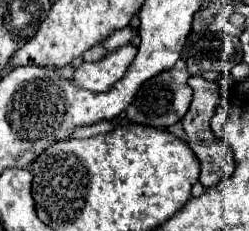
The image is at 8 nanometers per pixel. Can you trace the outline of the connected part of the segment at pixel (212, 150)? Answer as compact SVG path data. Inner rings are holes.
M190 77L188 85L194 91L194 99L190 103L188 113L182 119L184 131L188 135L188 145L190 149L196 153L198 161L200 161L200 183L208 189L212 185L216 185L220 179L224 179L226 175L232 173L232 149L226 143L220 143L220 139L212 133L210 127L210 119L214 117L214 111L218 109L218 105L222 103L222 87L216 81L206 81L204 77Z

